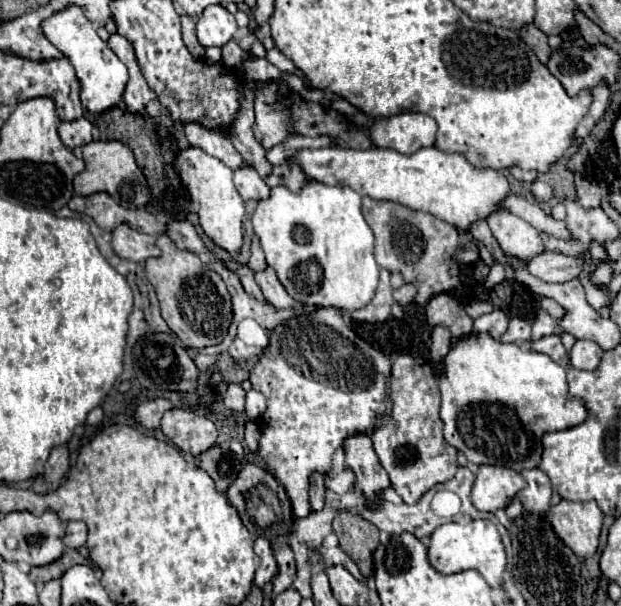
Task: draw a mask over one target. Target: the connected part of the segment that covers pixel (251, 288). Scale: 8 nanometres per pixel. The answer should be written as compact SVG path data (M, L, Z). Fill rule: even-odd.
M247 271L245 275L241 275L241 281L243 281L243 287L245 287L247 293L251 293L253 297L257 297L259 301L265 301L263 295L261 295L261 289L257 287L257 283L255 283L255 279L253 279L253 271Z

